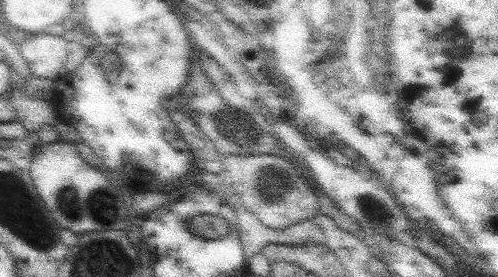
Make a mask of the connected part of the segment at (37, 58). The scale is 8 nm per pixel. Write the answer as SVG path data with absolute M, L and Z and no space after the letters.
M34 34L18 46L34 78L50 78L56 82L60 80L58 76L62 76L60 70L64 68L62 64L66 62L66 56L70 52L68 44L70 42L66 42L62 36Z

